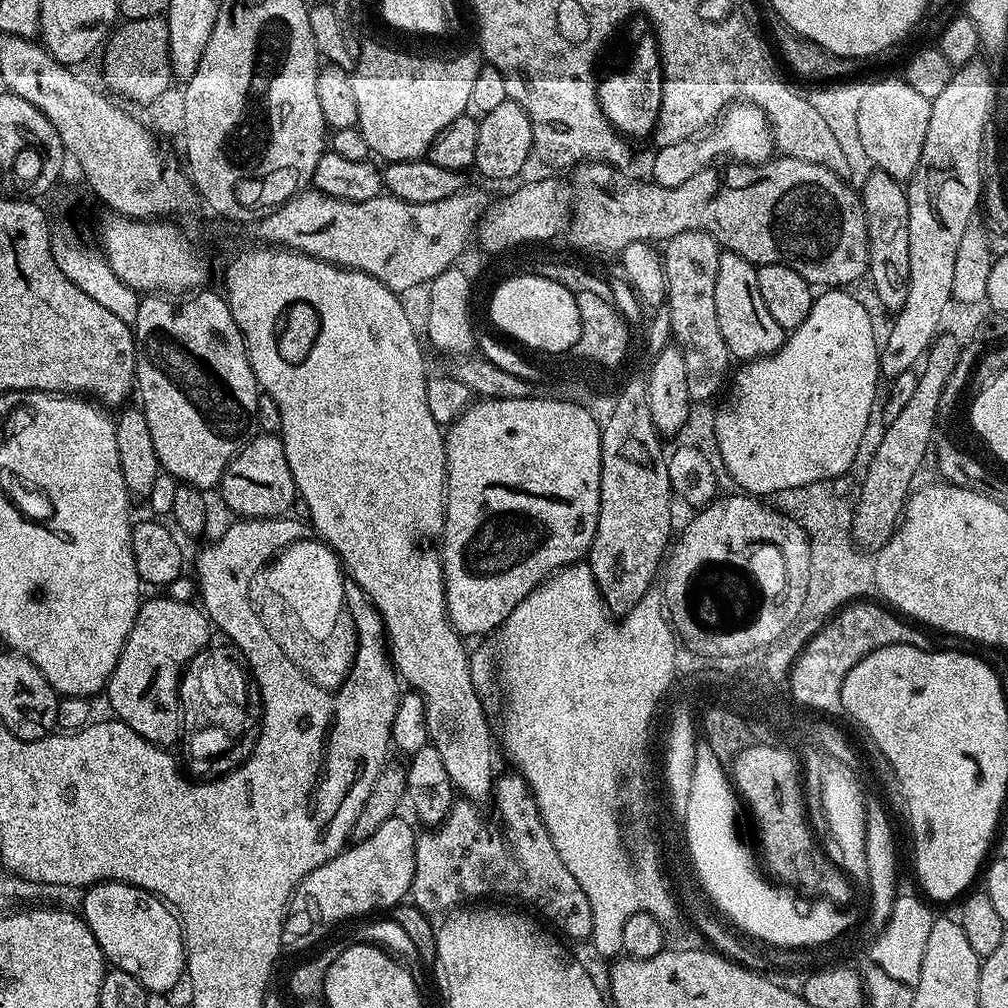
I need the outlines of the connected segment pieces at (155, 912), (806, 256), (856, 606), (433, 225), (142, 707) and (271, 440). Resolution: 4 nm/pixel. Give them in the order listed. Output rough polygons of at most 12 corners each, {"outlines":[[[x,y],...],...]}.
{"outlines":[[[119,880],[83,893],[105,961],[168,994],[184,929],[153,892]],[[789,156],[639,188],[575,165],[577,249],[698,230],[840,290],[868,223],[839,172]],[[868,602],[842,607],[789,674],[797,705],[838,708],[874,650],[933,651],[923,627]],[[305,190],[261,241],[365,272],[399,294],[431,285],[487,200]],[[145,599],[108,679],[115,719],[182,736],[180,678],[209,647],[195,603]],[[257,434],[219,482],[240,518],[280,518],[298,495],[276,434]]]}

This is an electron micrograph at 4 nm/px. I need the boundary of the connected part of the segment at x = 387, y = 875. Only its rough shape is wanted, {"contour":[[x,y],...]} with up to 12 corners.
{"contour":[[391,816],[310,870],[282,928],[393,909],[411,893],[417,829]]}

